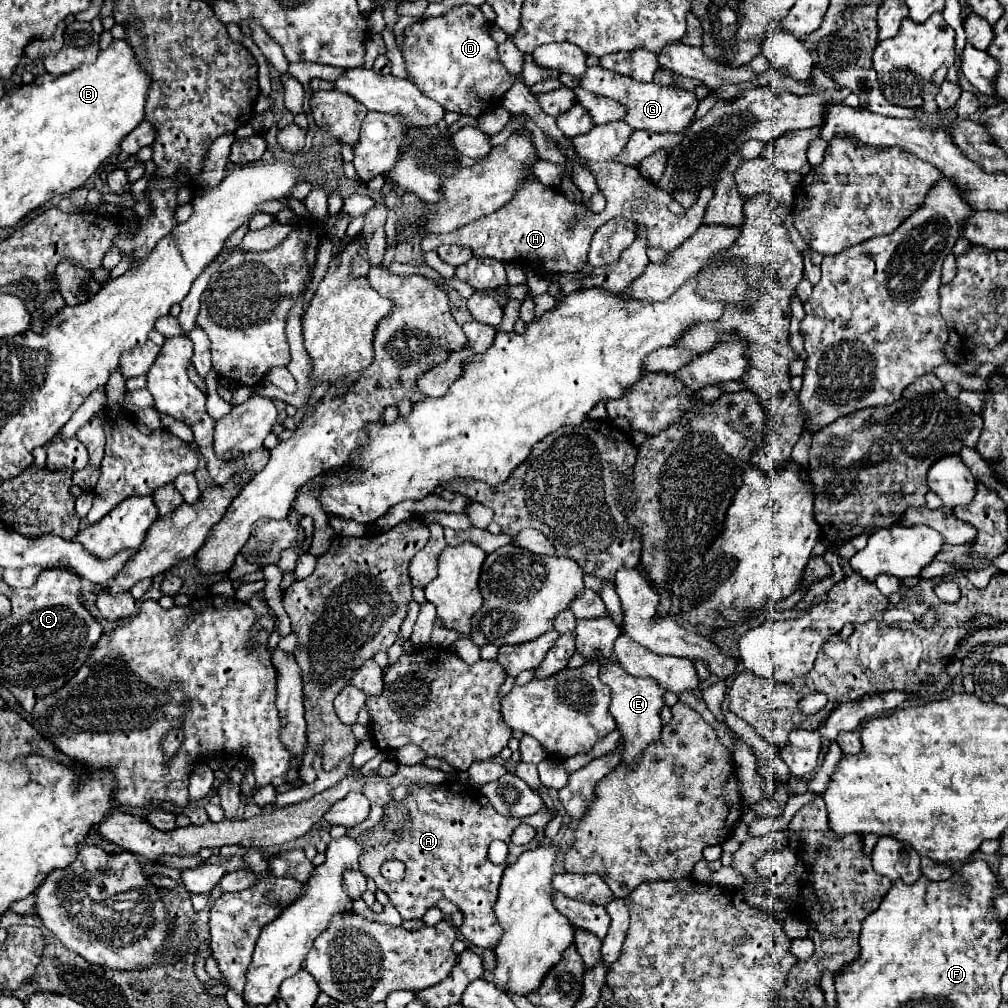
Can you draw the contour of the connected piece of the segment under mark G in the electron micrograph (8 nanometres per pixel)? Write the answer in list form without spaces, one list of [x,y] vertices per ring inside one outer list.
[[[589,67],[587,73],[581,77],[581,87],[595,93],[605,95],[619,101],[625,107],[625,123],[629,123],[637,131],[667,131],[667,133],[681,133],[693,123],[695,109],[699,105],[693,91],[687,89],[673,89],[673,87],[659,87],[655,83],[639,83],[625,75],[617,75],[603,67]]]

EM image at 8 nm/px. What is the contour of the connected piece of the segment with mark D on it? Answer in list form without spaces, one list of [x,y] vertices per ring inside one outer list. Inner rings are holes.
[[[473,5],[453,7],[441,17],[413,21],[403,31],[401,53],[411,81],[423,95],[443,105],[445,111],[457,111],[475,119],[499,103],[517,81],[499,63],[497,43],[489,35],[489,23],[481,9]]]

